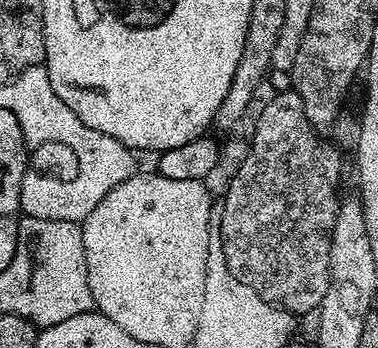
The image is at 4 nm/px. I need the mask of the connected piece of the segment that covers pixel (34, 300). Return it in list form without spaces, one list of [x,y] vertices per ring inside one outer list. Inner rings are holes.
[[[22,216],[17,232],[17,245],[25,245],[25,297],[29,297],[29,313],[22,315],[23,319],[44,327],[63,323],[63,319],[83,315],[94,308],[87,275],[87,251],[83,247],[83,231],[78,222]]]

